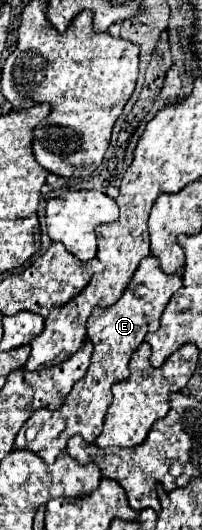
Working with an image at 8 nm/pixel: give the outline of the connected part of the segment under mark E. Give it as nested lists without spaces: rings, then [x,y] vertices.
[[[148,255],[140,261],[134,277],[130,279],[124,295],[112,307],[96,307],[92,311],[92,319],[86,323],[86,337],[94,343],[92,363],[86,375],[76,381],[72,391],[66,395],[64,403],[58,409],[41,408],[33,412],[28,423],[24,423],[22,433],[16,437],[16,449],[30,449],[36,451],[46,463],[52,463],[62,449],[66,449],[66,441],[72,435],[82,435],[84,441],[94,443],[96,435],[102,431],[104,415],[112,403],[110,387],[114,381],[128,377],[128,361],[138,345],[144,341],[148,331],[156,331],[160,325],[160,315],[168,305],[170,297],[182,287],[182,277],[178,273],[166,275],[160,269],[160,263],[154,255]]]

